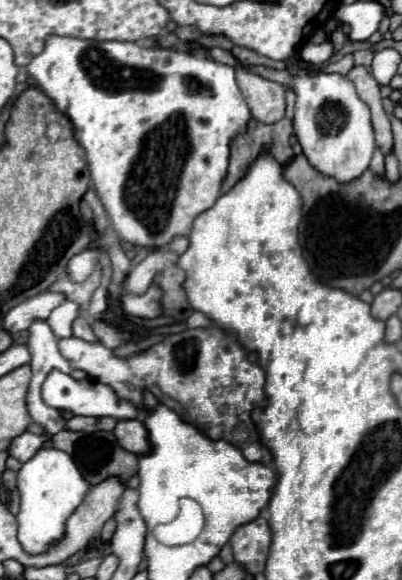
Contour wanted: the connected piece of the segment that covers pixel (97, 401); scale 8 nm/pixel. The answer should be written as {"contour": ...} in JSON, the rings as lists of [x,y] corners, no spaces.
{"contour":[[[51,371],[49,377],[43,383],[43,401],[59,411],[71,411],[73,415],[87,415],[87,417],[115,417],[115,419],[137,419],[139,411],[129,401],[123,401],[115,395],[115,391],[109,385],[103,385],[93,379],[81,379],[75,381],[71,375],[65,375],[61,371]]]}

